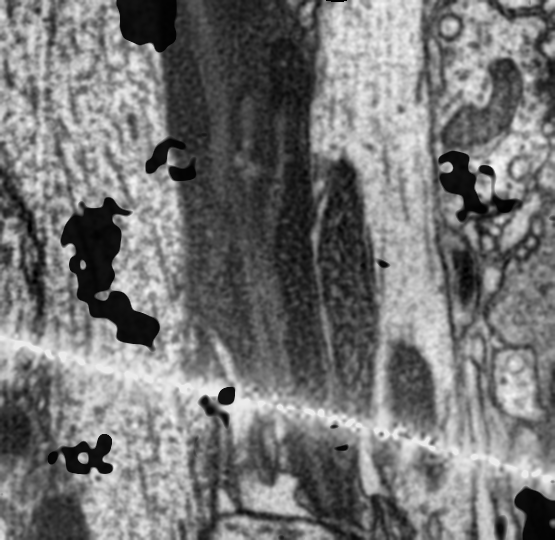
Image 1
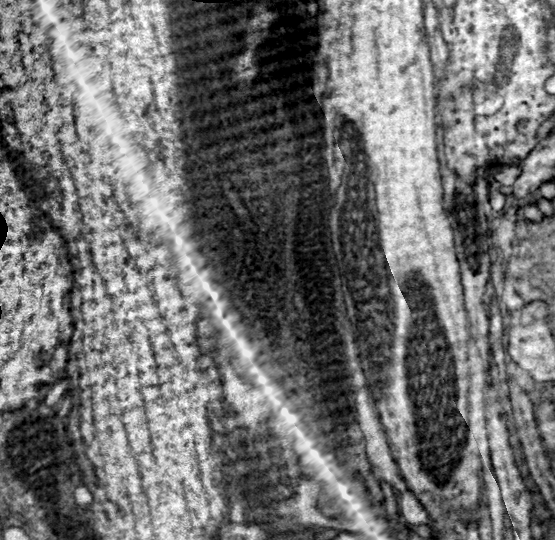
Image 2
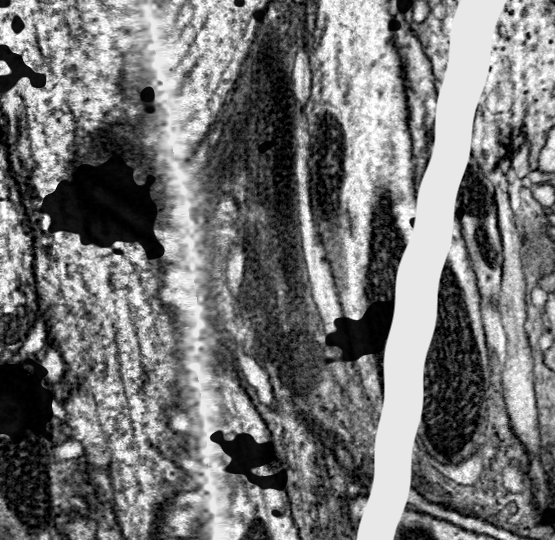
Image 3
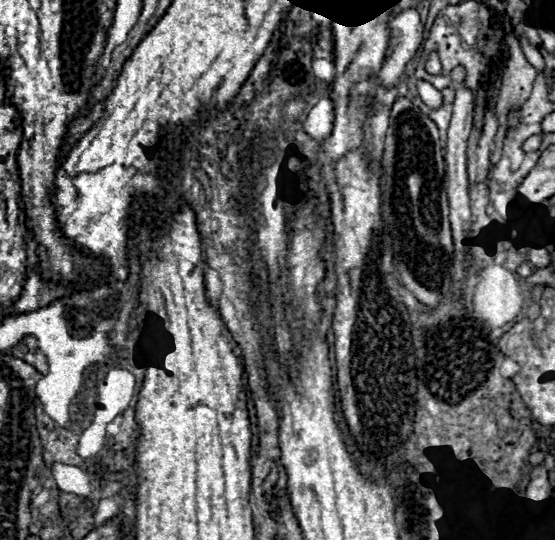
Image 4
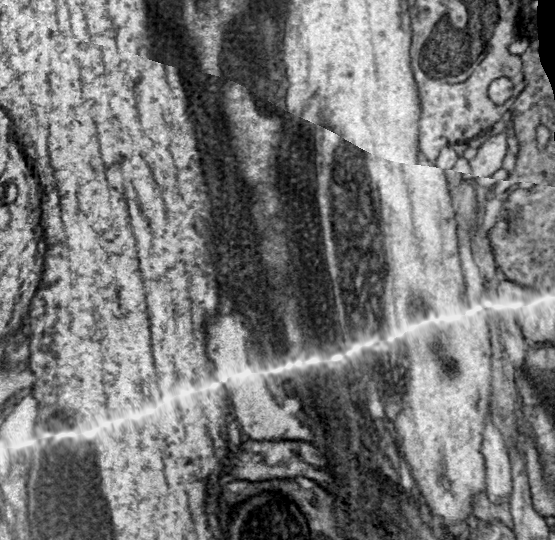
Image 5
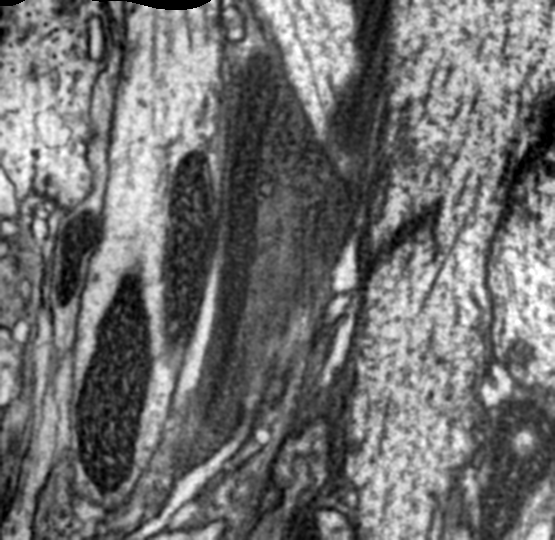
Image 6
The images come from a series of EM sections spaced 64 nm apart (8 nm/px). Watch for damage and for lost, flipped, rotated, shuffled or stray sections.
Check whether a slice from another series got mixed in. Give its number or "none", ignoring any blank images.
none

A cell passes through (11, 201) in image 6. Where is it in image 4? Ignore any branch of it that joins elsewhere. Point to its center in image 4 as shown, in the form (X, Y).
(547, 179)

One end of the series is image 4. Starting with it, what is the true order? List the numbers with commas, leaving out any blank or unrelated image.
4, 3, 6, 2, 1, 5

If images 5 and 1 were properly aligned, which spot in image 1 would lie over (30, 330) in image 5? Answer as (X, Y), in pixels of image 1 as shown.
(40, 397)

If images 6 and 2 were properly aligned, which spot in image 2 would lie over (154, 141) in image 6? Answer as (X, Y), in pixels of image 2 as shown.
(388, 108)

